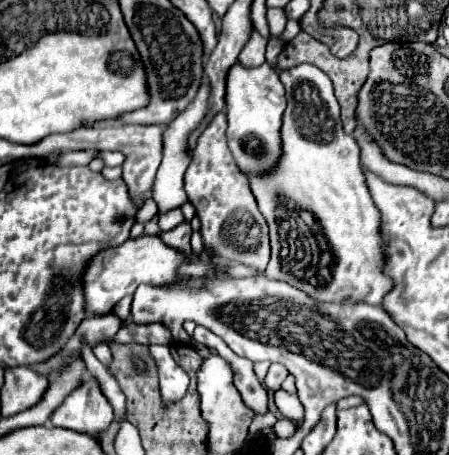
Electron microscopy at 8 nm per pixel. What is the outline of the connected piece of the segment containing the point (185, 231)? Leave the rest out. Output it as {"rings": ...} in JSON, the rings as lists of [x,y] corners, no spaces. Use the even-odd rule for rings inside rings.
{"rings":[[[184,220],[180,226],[168,230],[168,232],[162,232],[160,238],[168,244],[168,246],[174,246],[178,250],[184,250],[186,254],[190,252],[190,234],[192,234],[192,226],[188,220]]]}

